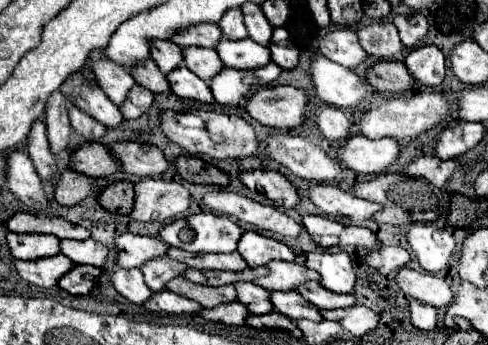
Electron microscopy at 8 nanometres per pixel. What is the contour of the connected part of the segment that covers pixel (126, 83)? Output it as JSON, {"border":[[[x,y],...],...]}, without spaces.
{"border":[[[94,50],[90,56],[88,56],[88,62],[86,62],[96,78],[98,78],[98,86],[104,90],[104,94],[116,104],[116,106],[122,106],[130,88],[136,84],[136,80],[130,76],[130,72],[126,72],[122,66],[110,62],[108,58],[102,56],[100,50]]]}

